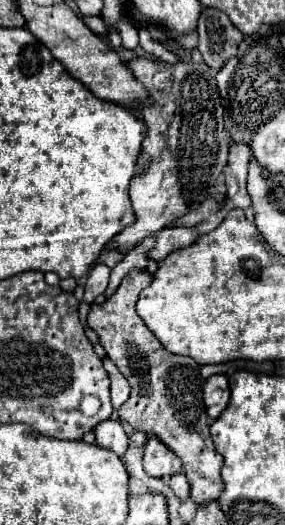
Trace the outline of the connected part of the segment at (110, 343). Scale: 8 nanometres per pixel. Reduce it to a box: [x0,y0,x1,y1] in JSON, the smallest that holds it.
[88,271,224,507]

